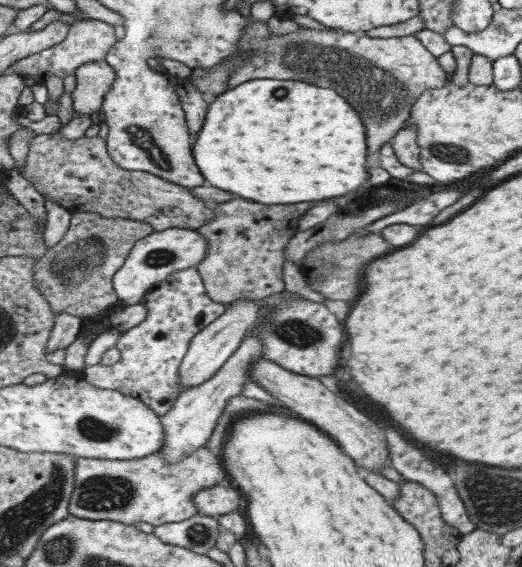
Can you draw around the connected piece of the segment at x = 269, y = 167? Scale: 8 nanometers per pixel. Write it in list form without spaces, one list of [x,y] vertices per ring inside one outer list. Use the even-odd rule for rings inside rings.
[[[249,80],[238,84],[232,90],[222,91],[222,94],[209,102],[208,112],[206,112],[206,122],[202,124],[202,130],[198,132],[198,138],[192,146],[192,156],[196,166],[200,168],[200,174],[216,188],[232,192],[236,196],[260,202],[260,204],[296,204],[296,202],[310,202],[310,200],[330,200],[330,198],[340,198],[346,194],[358,192],[358,188],[368,180],[368,172],[364,170],[366,164],[366,134],[364,126],[358,118],[358,114],[350,108],[350,104],[338,96],[336,92],[328,88],[318,88],[310,86],[304,82],[290,82],[290,80]]]

